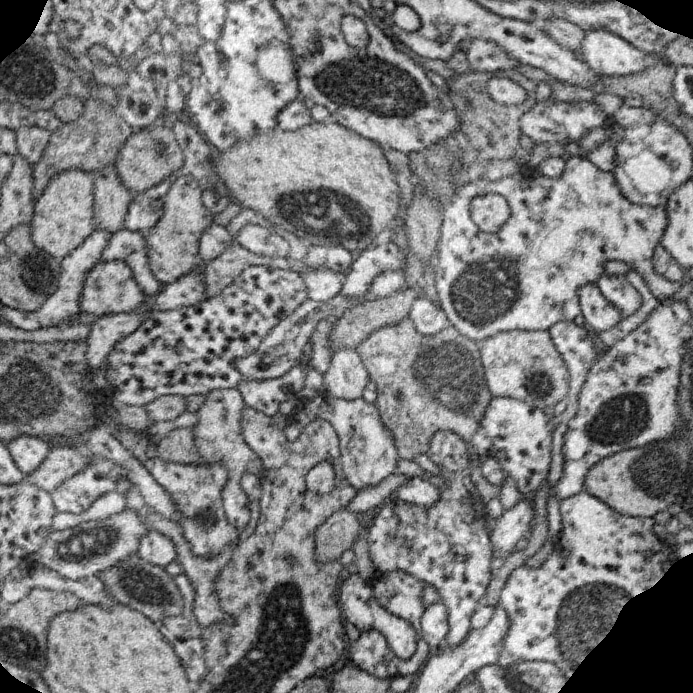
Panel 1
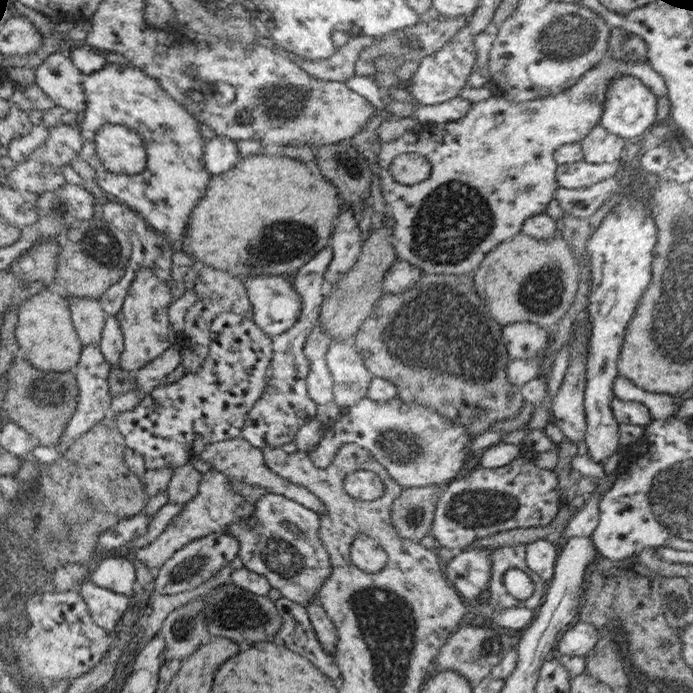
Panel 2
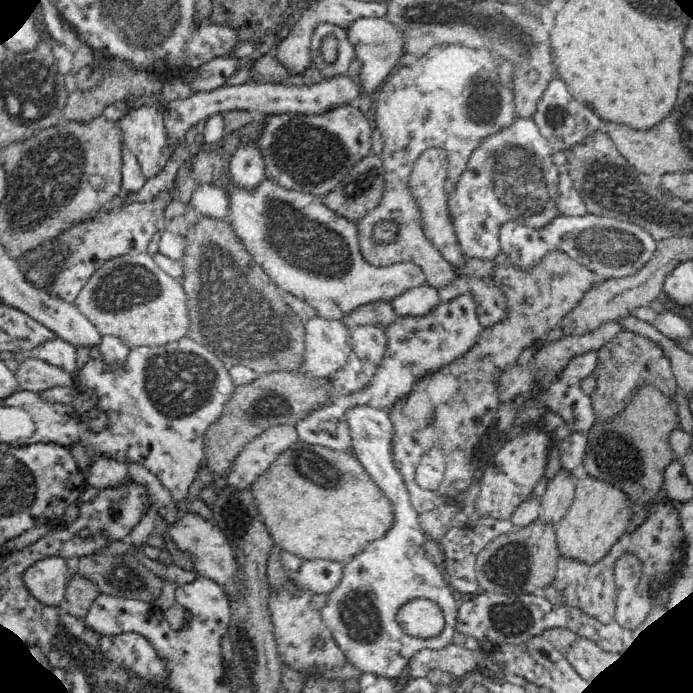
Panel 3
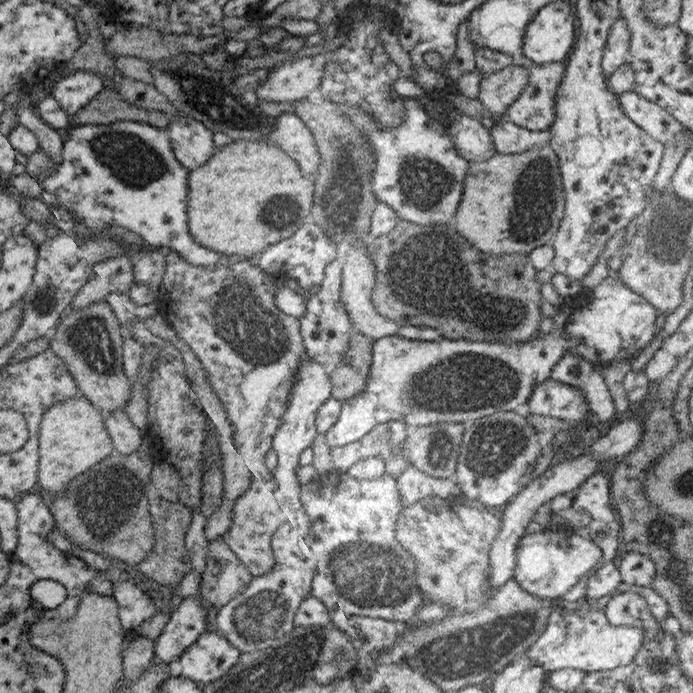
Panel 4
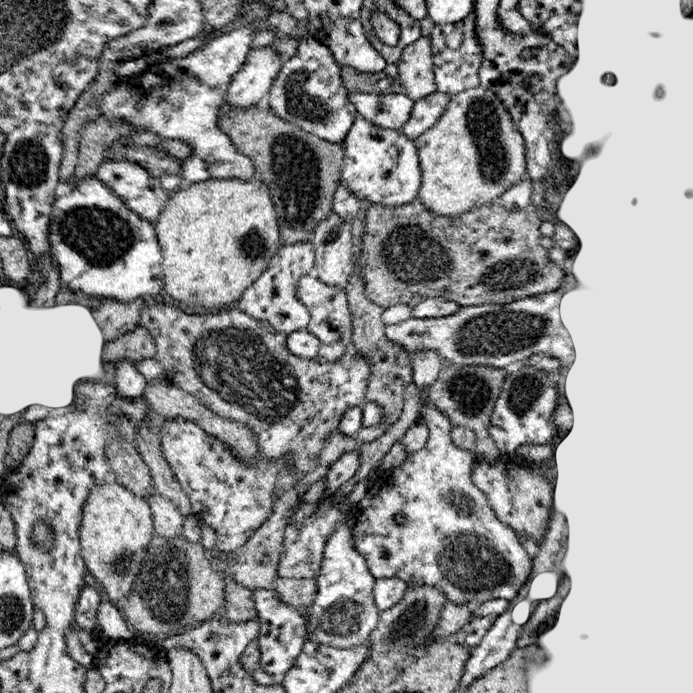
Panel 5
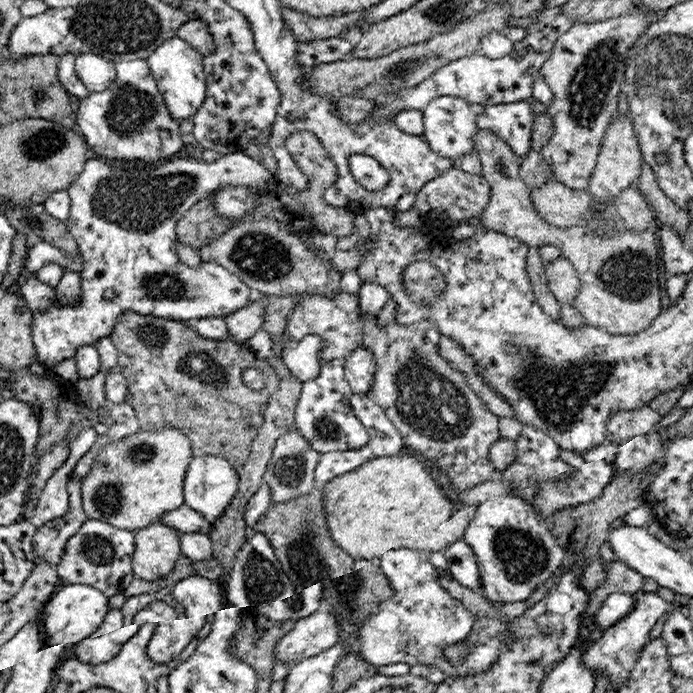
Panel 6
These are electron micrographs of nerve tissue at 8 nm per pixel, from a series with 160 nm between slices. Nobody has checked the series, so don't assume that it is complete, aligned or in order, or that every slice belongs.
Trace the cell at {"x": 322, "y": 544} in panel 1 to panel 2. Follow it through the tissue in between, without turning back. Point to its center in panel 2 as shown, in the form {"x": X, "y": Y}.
{"x": 413, "y": 512}

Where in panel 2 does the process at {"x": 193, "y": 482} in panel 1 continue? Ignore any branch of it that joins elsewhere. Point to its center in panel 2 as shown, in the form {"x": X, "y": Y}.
{"x": 294, "y": 562}

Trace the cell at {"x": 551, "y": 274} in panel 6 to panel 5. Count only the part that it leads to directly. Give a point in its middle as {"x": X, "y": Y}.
{"x": 168, "y": 520}

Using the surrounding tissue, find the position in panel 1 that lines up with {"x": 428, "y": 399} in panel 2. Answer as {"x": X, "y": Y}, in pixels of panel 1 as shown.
{"x": 411, "y": 420}

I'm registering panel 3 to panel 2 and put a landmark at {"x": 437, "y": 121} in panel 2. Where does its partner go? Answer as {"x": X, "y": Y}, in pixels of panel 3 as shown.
{"x": 137, "y": 482}

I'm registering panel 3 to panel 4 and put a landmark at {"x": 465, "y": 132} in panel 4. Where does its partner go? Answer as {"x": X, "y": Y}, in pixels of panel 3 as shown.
{"x": 111, "y": 377}

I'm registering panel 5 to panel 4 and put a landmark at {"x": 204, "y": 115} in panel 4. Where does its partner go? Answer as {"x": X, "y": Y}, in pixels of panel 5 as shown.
{"x": 139, "y": 171}

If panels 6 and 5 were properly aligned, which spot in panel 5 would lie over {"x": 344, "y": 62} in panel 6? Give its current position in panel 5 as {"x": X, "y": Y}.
{"x": 478, "y": 613}

